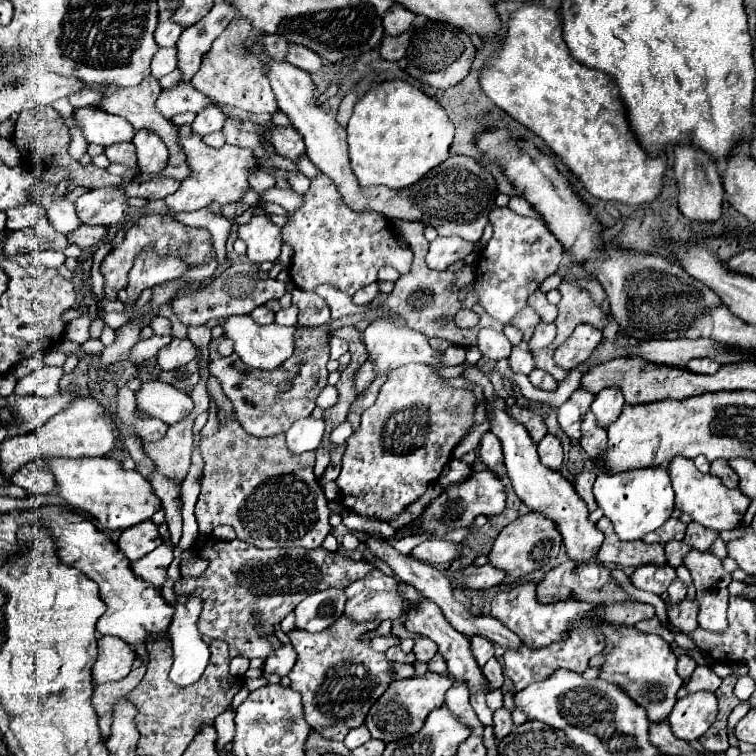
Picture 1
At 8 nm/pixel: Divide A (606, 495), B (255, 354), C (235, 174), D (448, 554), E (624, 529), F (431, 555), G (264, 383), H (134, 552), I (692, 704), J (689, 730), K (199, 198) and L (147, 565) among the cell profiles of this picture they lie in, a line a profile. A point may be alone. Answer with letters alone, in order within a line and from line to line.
A E
B
C K
D F
G
H
I J
L

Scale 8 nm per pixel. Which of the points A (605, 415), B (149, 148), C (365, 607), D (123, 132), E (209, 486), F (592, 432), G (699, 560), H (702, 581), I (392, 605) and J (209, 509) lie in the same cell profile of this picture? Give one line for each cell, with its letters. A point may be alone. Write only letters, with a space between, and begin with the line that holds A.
A
B
C I
D
E J
F
G H

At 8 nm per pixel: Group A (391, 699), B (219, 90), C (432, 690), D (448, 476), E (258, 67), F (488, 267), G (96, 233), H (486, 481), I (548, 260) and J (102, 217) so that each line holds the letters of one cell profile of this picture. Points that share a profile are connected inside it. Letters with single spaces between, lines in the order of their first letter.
A C
B E
D
F I
G
H
J

